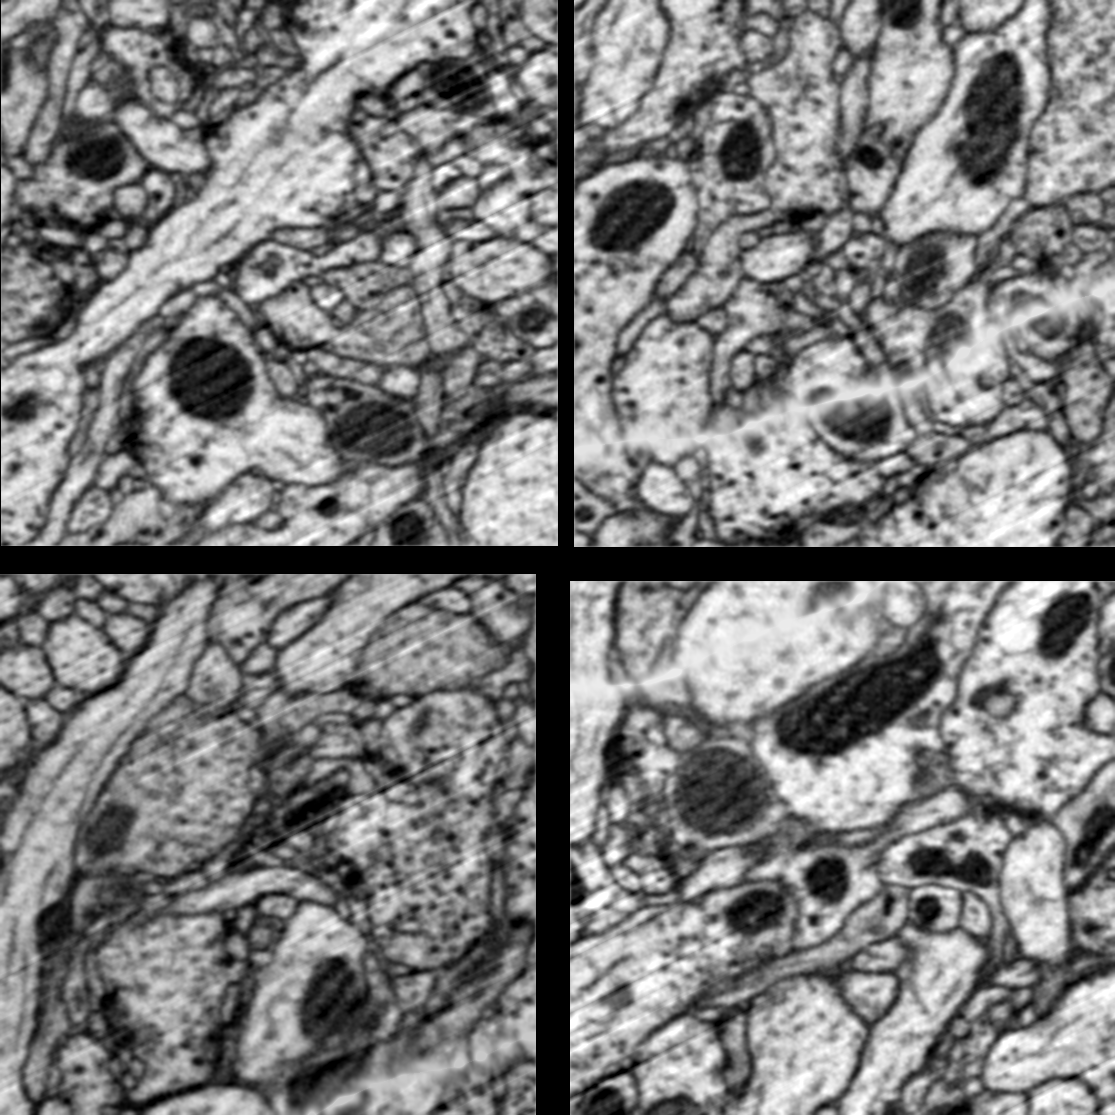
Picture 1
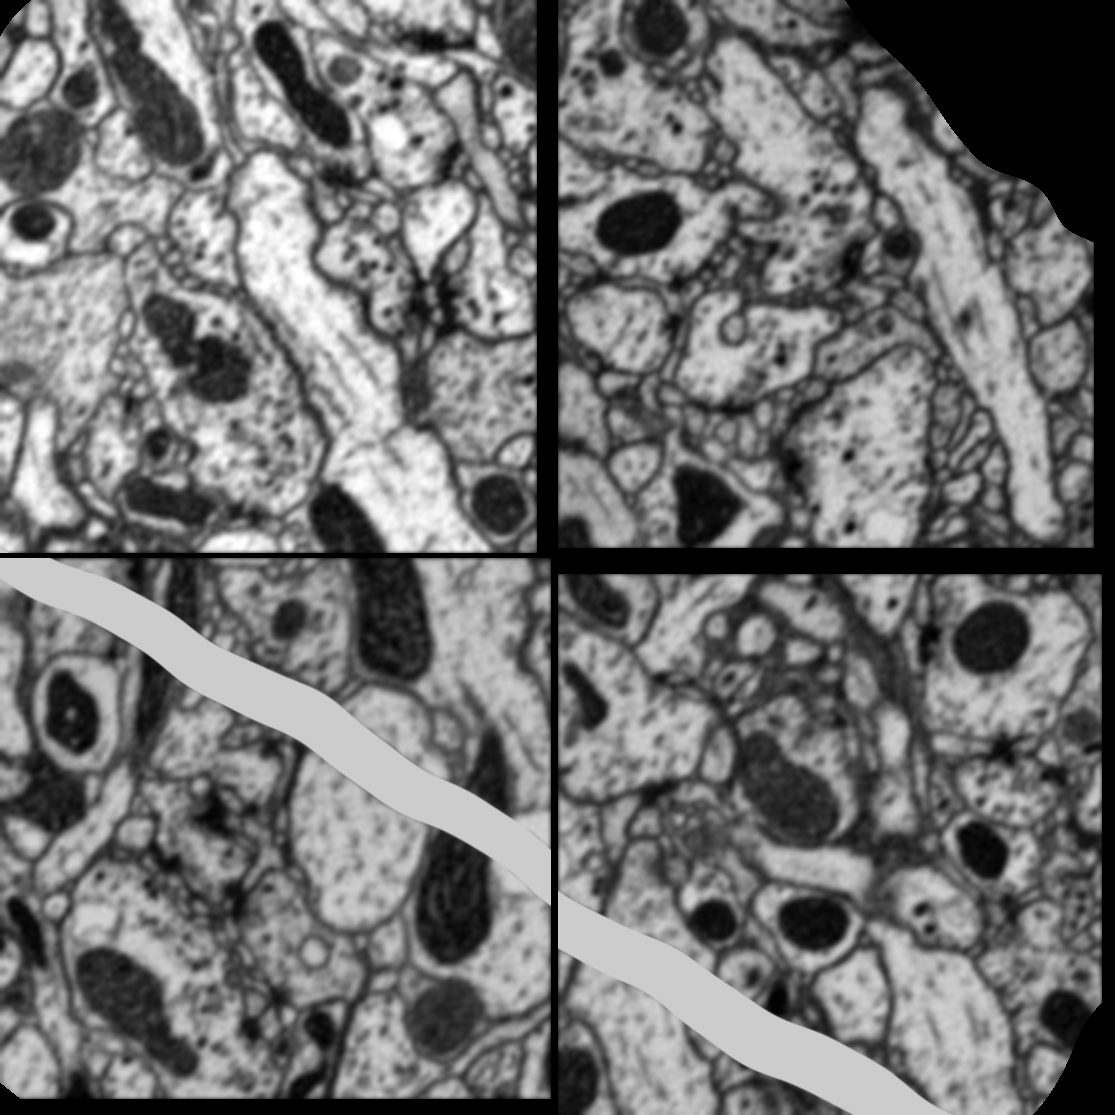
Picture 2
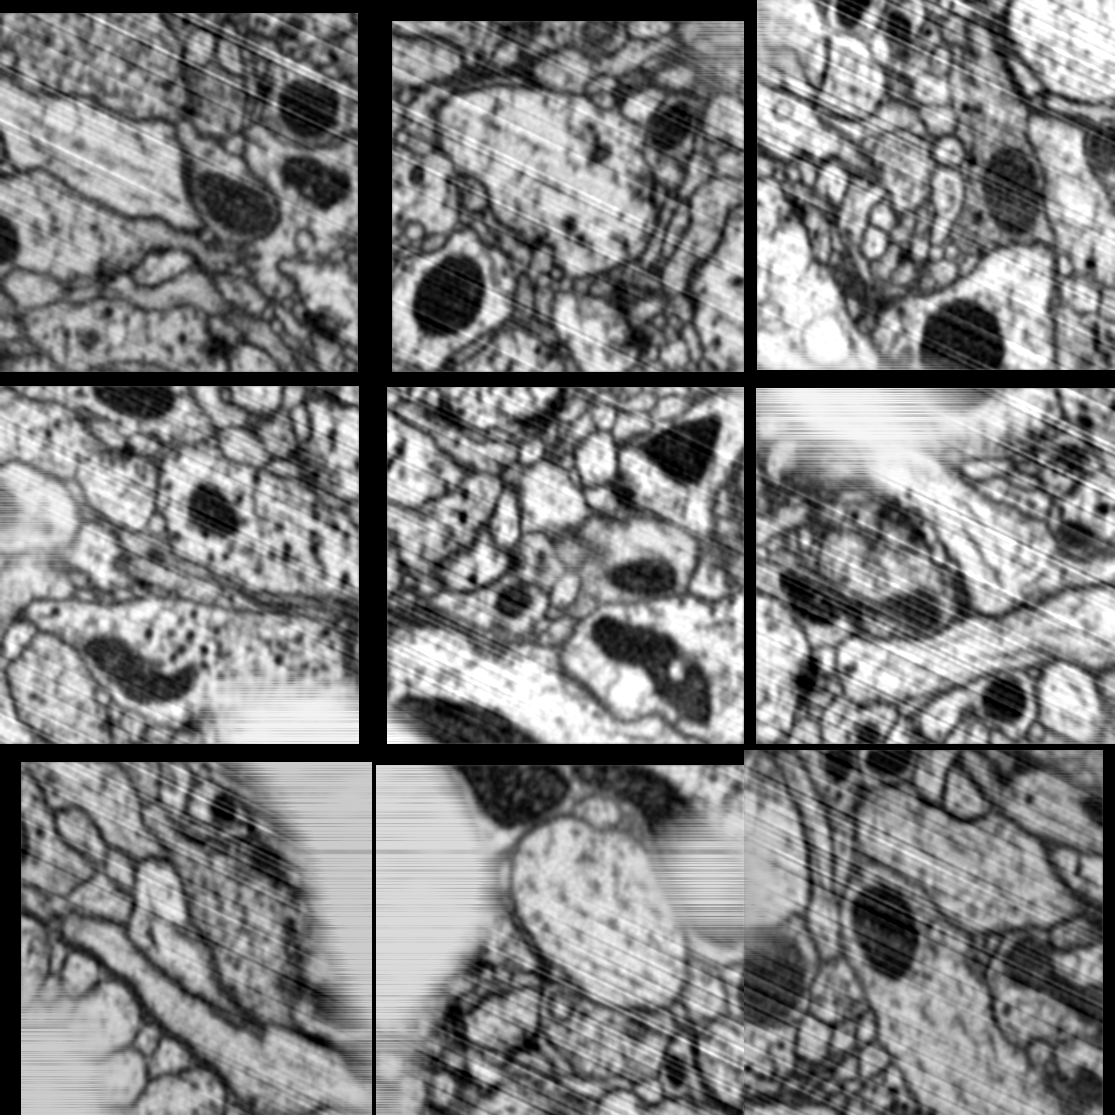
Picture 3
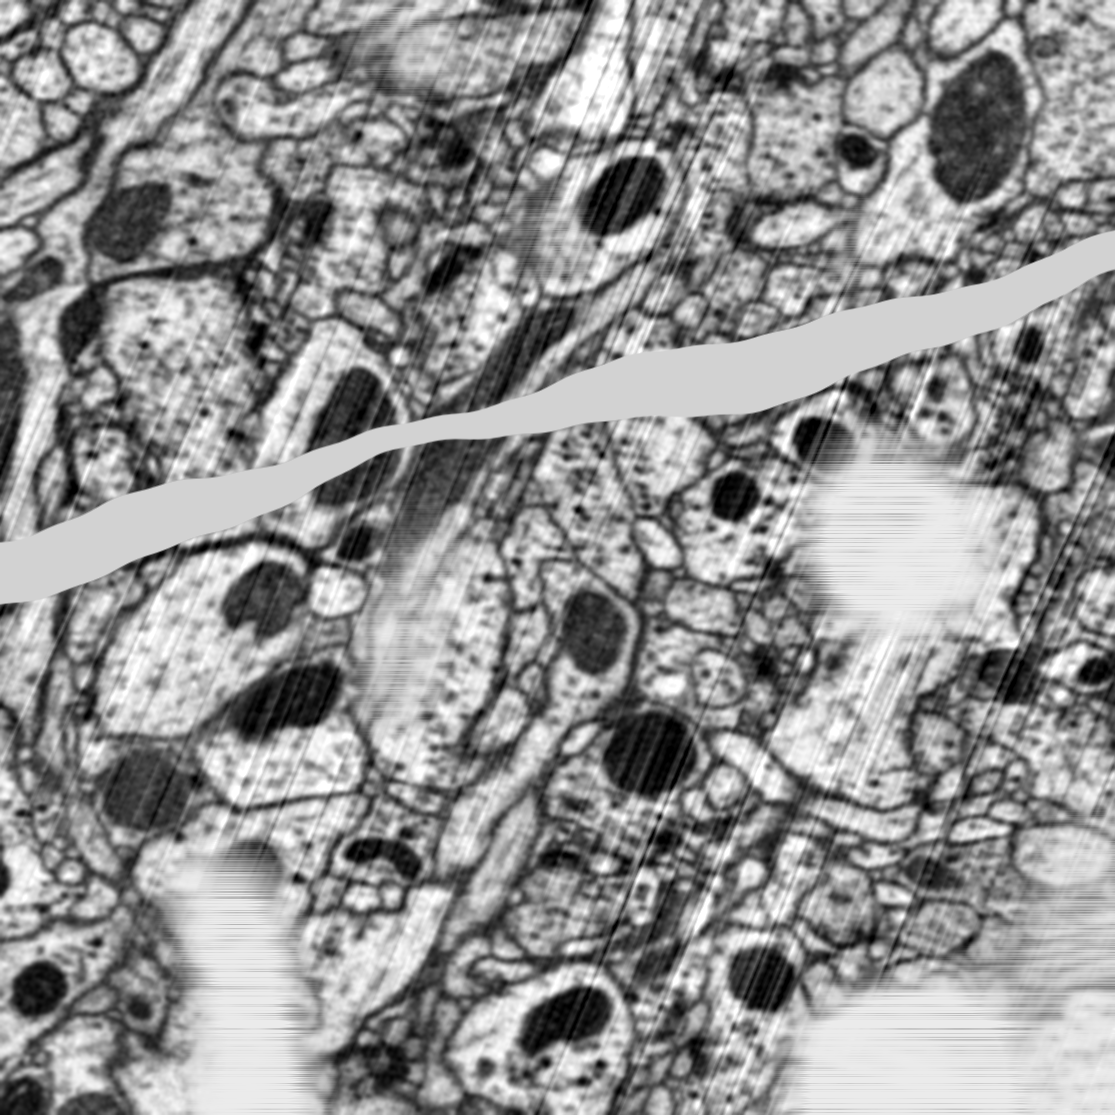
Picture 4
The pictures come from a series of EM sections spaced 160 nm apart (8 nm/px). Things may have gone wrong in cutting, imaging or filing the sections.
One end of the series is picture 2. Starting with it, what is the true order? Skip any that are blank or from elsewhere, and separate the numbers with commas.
2, 3, 1, 4

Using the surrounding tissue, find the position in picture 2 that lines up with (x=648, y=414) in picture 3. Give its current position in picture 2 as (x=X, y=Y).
(x=707, y=454)

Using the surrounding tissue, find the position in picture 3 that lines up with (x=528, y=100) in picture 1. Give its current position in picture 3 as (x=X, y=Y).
(x=684, y=58)

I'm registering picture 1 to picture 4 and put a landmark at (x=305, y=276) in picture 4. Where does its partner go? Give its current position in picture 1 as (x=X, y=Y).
(x=279, y=872)

